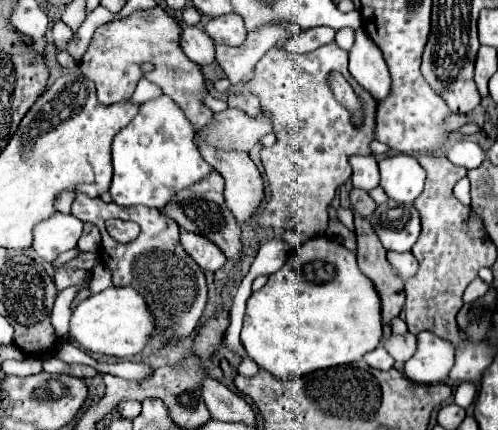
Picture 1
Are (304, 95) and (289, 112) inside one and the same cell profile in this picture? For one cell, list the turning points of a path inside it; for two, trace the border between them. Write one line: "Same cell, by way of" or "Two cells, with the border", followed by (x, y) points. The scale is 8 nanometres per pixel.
Same cell, by way of (297, 104)

